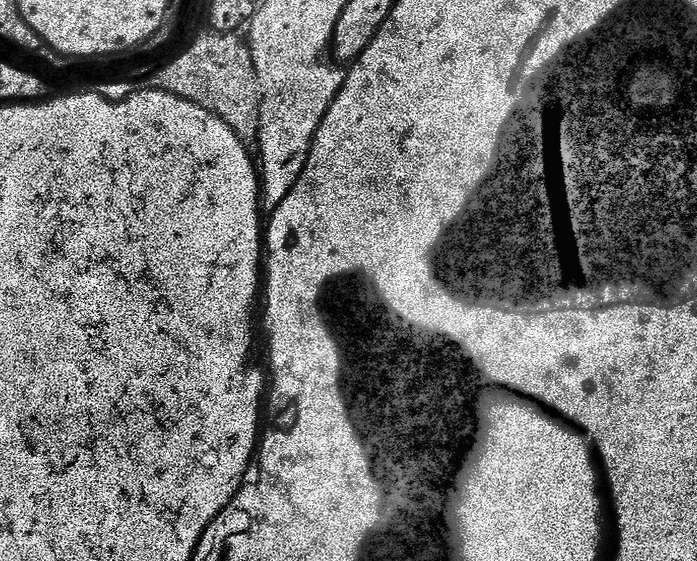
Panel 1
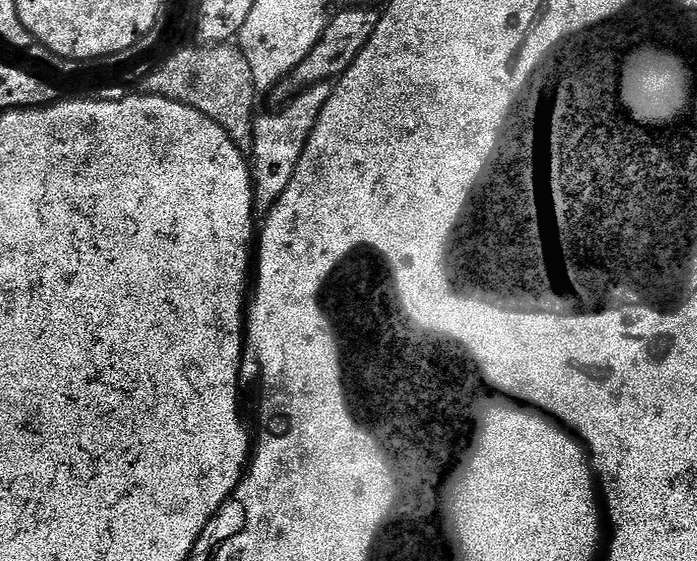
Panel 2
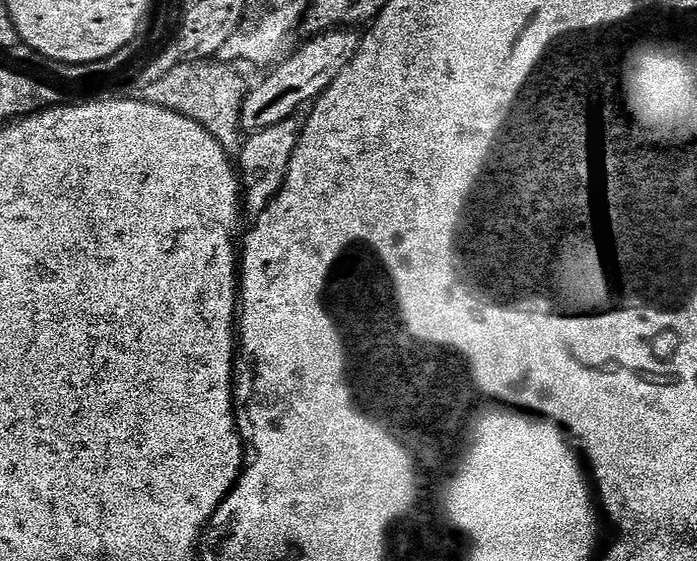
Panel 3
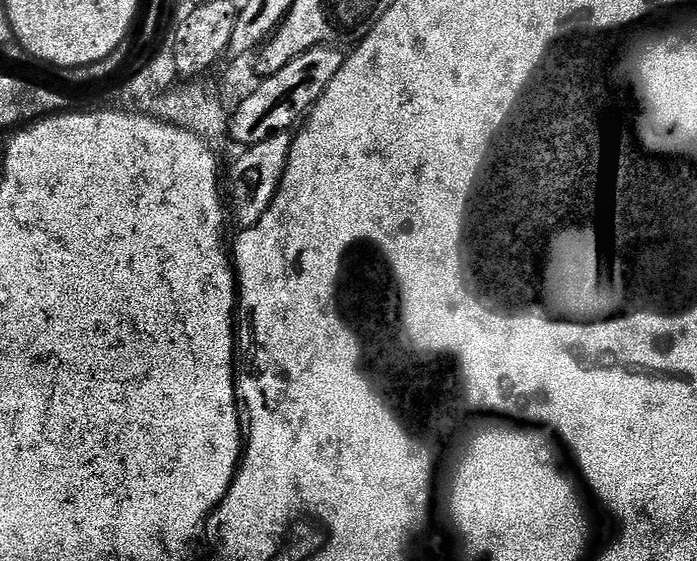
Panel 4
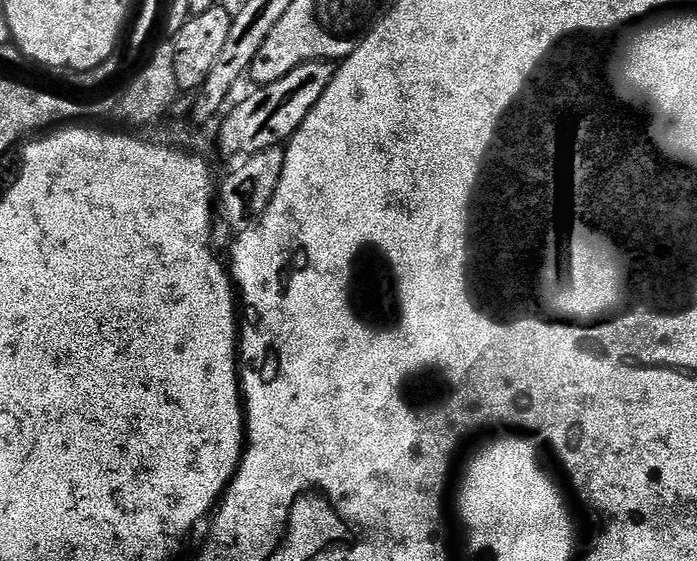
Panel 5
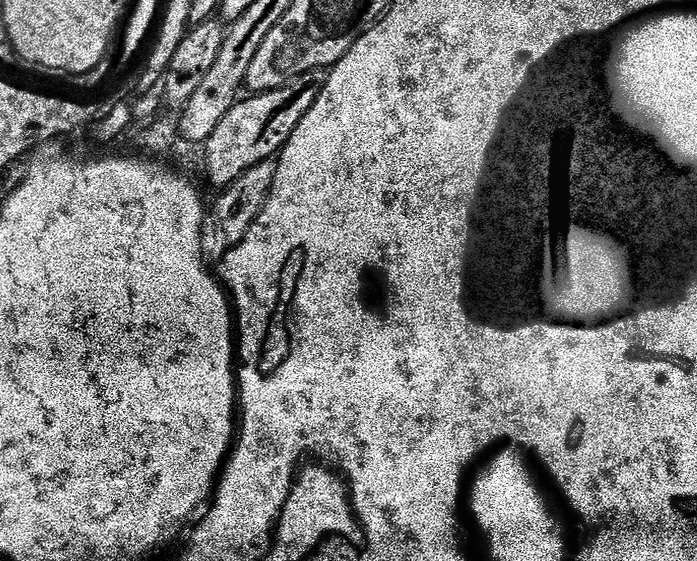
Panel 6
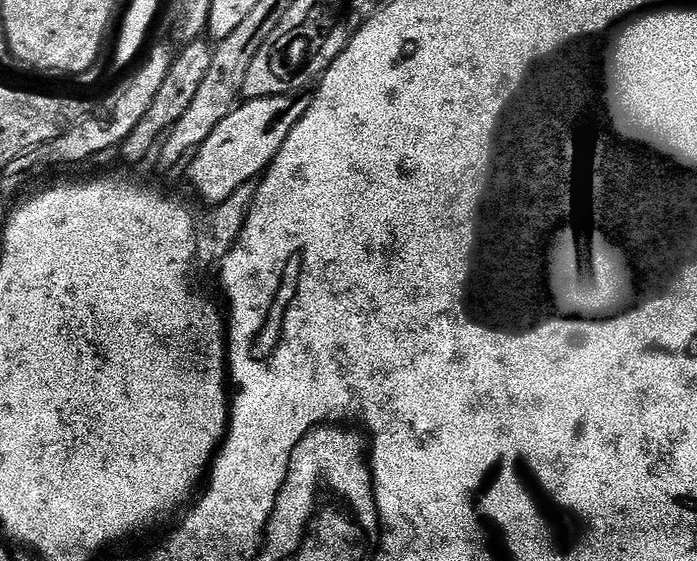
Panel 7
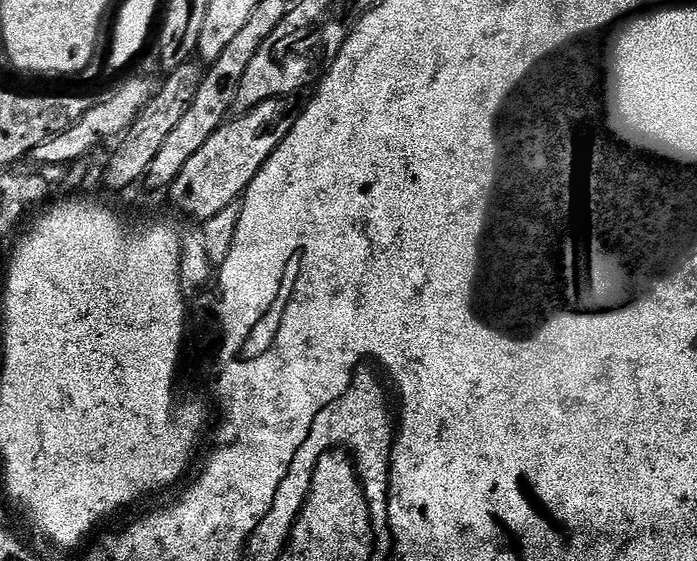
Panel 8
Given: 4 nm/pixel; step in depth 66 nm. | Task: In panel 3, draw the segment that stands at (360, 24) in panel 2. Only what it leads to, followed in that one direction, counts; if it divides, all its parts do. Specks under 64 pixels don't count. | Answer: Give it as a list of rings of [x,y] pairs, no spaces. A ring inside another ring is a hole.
[[[348,26],[333,28],[331,32],[322,32],[308,38],[301,48],[299,45],[291,55],[273,67],[269,71],[272,73],[256,89],[253,87],[247,93],[241,111],[243,127],[249,133],[254,133],[283,120],[293,119],[297,115],[296,107],[299,104],[311,105],[324,95],[330,82],[334,82],[334,78],[338,78],[338,74],[342,74],[342,70],[346,70],[350,62],[354,62],[354,54],[358,54],[361,39],[361,33]]]

